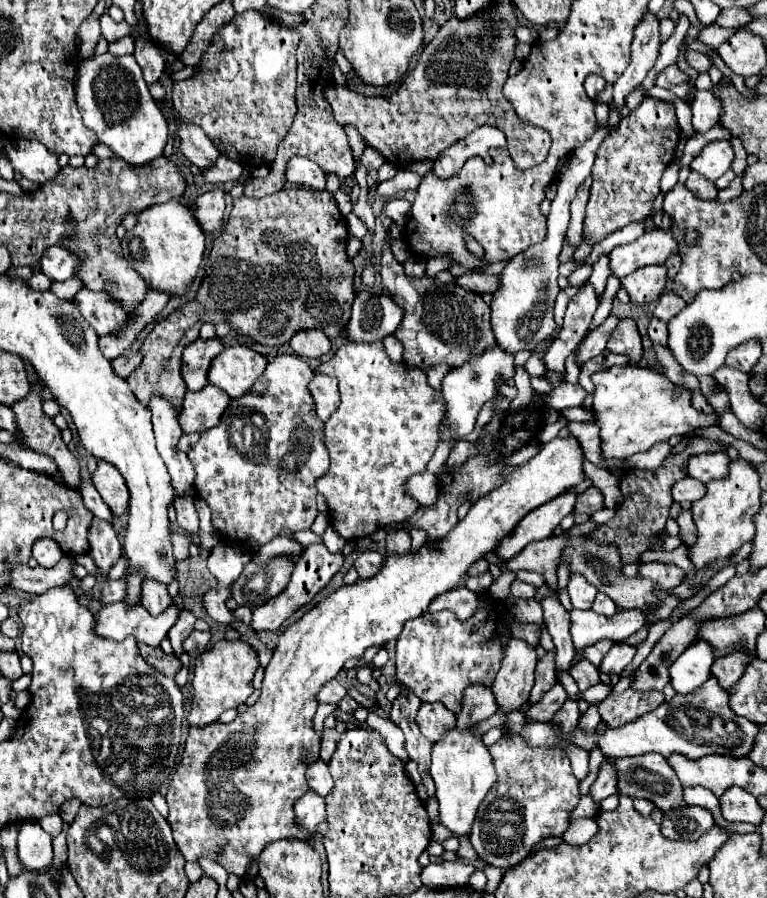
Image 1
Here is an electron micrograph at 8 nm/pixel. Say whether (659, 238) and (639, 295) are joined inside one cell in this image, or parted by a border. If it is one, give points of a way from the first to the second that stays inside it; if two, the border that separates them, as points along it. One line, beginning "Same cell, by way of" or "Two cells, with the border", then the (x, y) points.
Two cells, with the border (620, 278), (624, 278), (626, 275), (642, 267), (664, 265)

